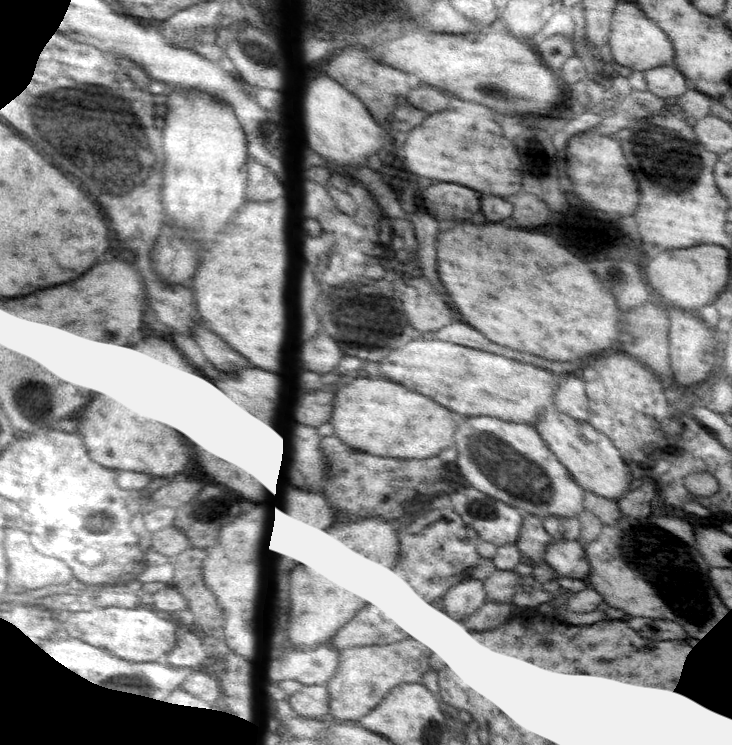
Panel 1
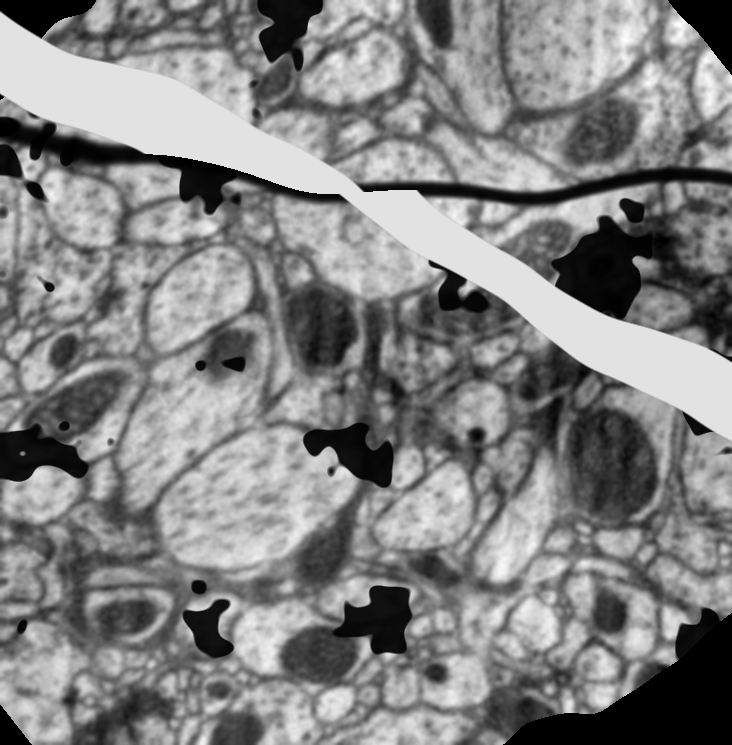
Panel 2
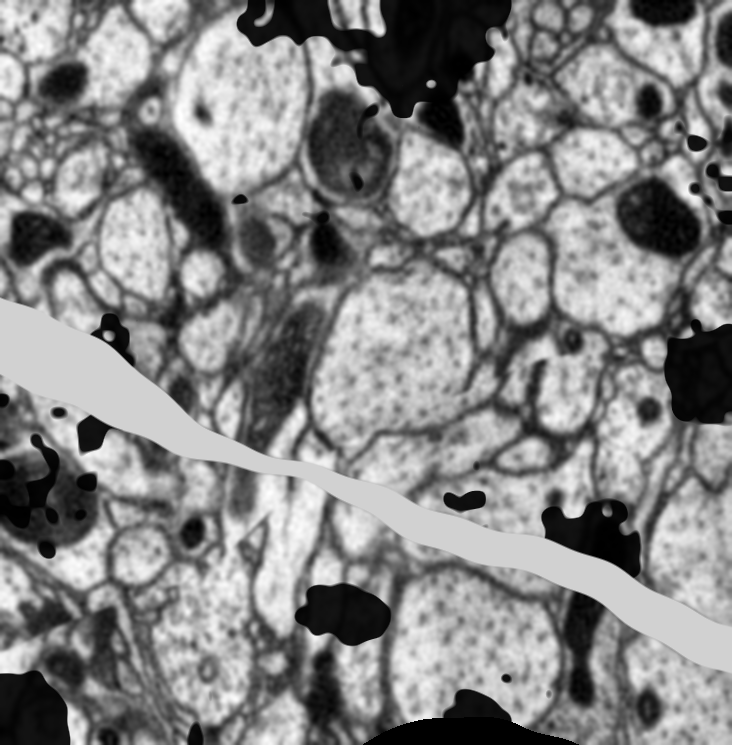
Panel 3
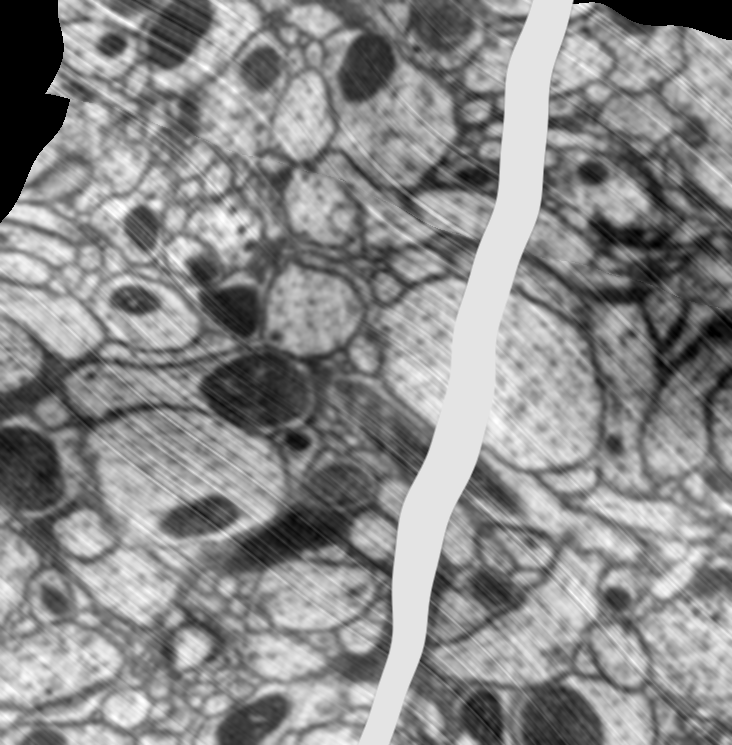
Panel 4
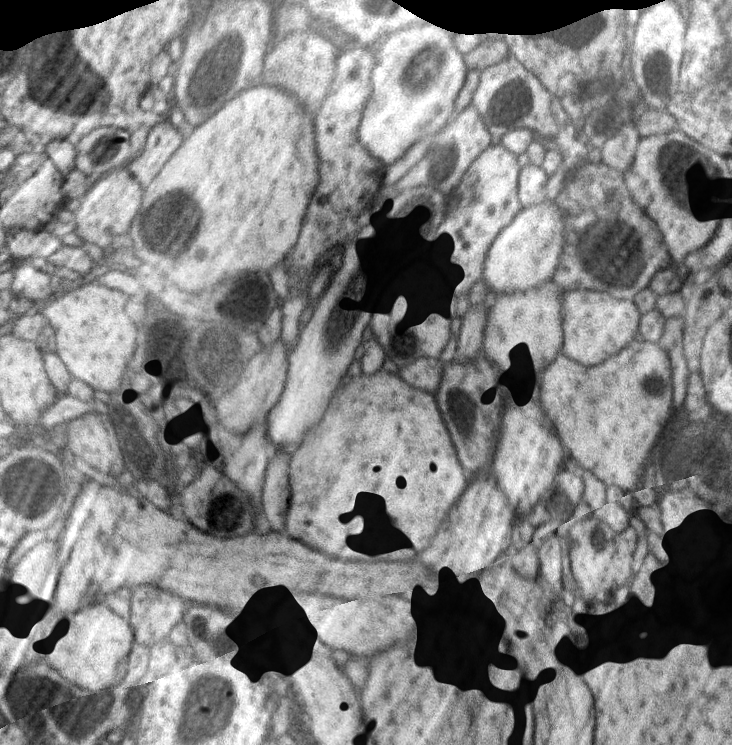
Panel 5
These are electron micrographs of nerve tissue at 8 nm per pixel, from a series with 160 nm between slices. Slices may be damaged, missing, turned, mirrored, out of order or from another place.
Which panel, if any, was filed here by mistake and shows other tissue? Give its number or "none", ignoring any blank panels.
none

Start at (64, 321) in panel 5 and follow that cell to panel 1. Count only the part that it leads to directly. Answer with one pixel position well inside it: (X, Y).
(465, 147)

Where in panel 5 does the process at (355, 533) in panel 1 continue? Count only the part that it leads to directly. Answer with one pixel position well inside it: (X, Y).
(600, 325)

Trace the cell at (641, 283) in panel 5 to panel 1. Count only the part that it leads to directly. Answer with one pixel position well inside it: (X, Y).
(368, 671)

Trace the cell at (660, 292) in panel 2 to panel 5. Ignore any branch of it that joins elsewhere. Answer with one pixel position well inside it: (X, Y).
(154, 613)

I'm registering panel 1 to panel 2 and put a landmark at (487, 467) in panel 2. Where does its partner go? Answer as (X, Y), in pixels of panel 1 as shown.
(406, 118)

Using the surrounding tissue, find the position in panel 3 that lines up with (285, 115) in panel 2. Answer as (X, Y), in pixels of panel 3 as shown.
(539, 335)

